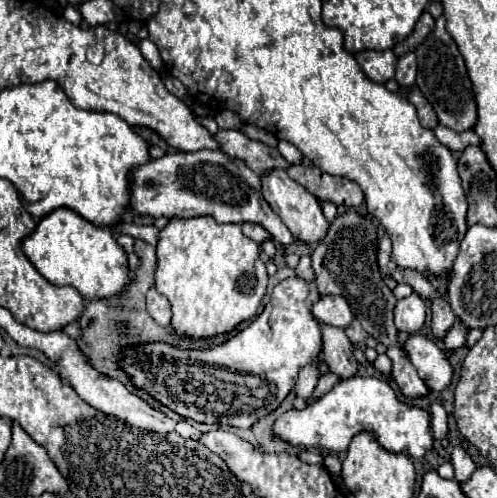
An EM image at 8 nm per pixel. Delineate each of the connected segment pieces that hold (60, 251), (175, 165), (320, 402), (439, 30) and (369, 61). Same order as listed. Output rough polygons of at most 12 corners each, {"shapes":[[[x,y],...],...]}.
{"shapes":[[[67,208],[37,224],[23,252],[83,300],[133,282],[113,230]],[[225,152],[133,168],[135,216],[213,216],[295,240],[261,178]],[[353,376],[273,436],[343,454],[359,432],[387,452],[421,458],[431,416],[373,376]],[[445,30],[415,50],[417,88],[439,124],[463,132],[477,106],[463,56]],[[393,50],[357,52],[363,74],[373,82],[395,76]]]}

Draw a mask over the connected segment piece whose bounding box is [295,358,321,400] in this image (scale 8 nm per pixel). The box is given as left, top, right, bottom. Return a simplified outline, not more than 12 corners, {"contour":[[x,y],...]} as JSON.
{"contour":[[317,358],[299,372],[295,394],[307,398],[313,394],[321,376]]}

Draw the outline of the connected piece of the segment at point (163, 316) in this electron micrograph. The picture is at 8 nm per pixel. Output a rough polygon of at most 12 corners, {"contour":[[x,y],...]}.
{"contour":[[155,288],[147,292],[147,310],[159,326],[171,326],[171,304]]}

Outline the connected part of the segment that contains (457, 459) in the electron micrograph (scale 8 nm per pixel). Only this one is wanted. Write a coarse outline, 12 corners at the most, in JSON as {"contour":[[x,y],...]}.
{"contour":[[461,446],[453,448],[451,464],[455,480],[465,482],[475,464]]}

